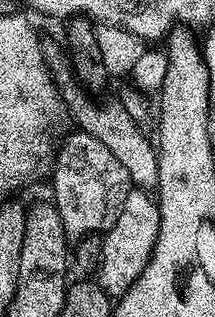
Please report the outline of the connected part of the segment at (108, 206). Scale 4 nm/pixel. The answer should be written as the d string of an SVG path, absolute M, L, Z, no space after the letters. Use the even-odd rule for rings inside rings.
M73 130L73 133L63 140L60 141L51 164L51 172L53 168L51 200L61 215L66 240L78 242L93 233L105 234L115 226L121 209L125 207L131 181L123 163L119 162L98 138L80 130Z

